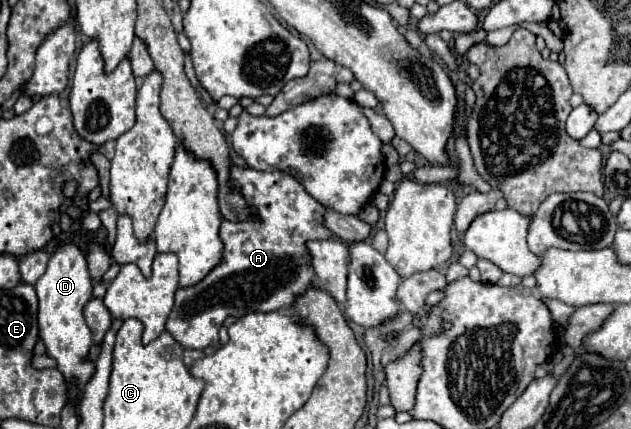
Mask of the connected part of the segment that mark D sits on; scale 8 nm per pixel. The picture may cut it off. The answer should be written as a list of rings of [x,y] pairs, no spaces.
[[[74,242],[62,244],[48,262],[46,274],[34,284],[40,308],[38,308],[38,324],[40,324],[40,338],[48,348],[48,356],[56,358],[58,370],[70,382],[70,378],[78,378],[78,388],[82,390],[84,382],[90,380],[94,374],[94,364],[84,362],[90,344],[92,332],[84,320],[84,306],[92,298],[92,278],[88,272],[88,260],[80,246]]]

